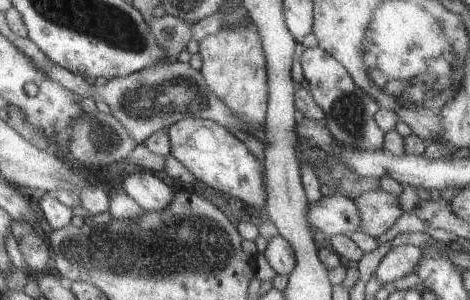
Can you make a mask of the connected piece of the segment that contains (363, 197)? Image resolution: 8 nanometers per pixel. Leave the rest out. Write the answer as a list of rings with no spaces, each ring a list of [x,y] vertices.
[[[383,190],[363,192],[353,200],[359,212],[359,231],[376,239],[393,226],[404,213],[400,208],[398,196]]]

